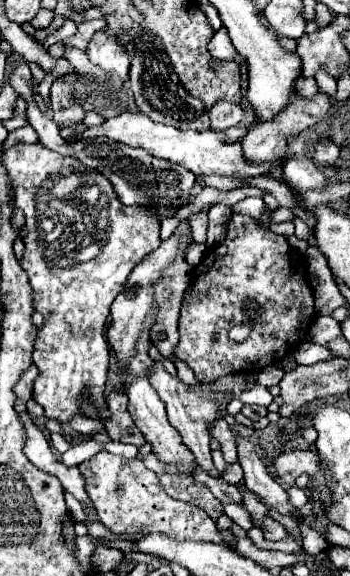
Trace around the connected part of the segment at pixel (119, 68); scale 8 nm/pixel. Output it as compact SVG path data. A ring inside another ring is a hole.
M104 29L94 33L86 47L86 55L94 65L100 65L110 73L118 73L122 81L128 79L130 57L124 47L120 47L120 43L116 43L116 39L112 39L112 35L108 35Z

